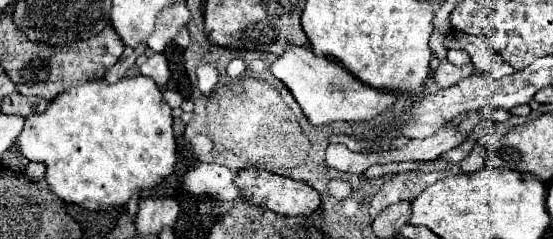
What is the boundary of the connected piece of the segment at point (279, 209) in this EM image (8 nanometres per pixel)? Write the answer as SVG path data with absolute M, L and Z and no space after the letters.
M245 168L245 170L239 172L235 182L245 192L245 200L251 200L253 204L269 208L271 212L277 212L277 214L283 214L283 216L309 216L321 206L321 196L315 188L311 188L303 182L297 182L293 178L283 178L283 176L265 172L265 170Z

